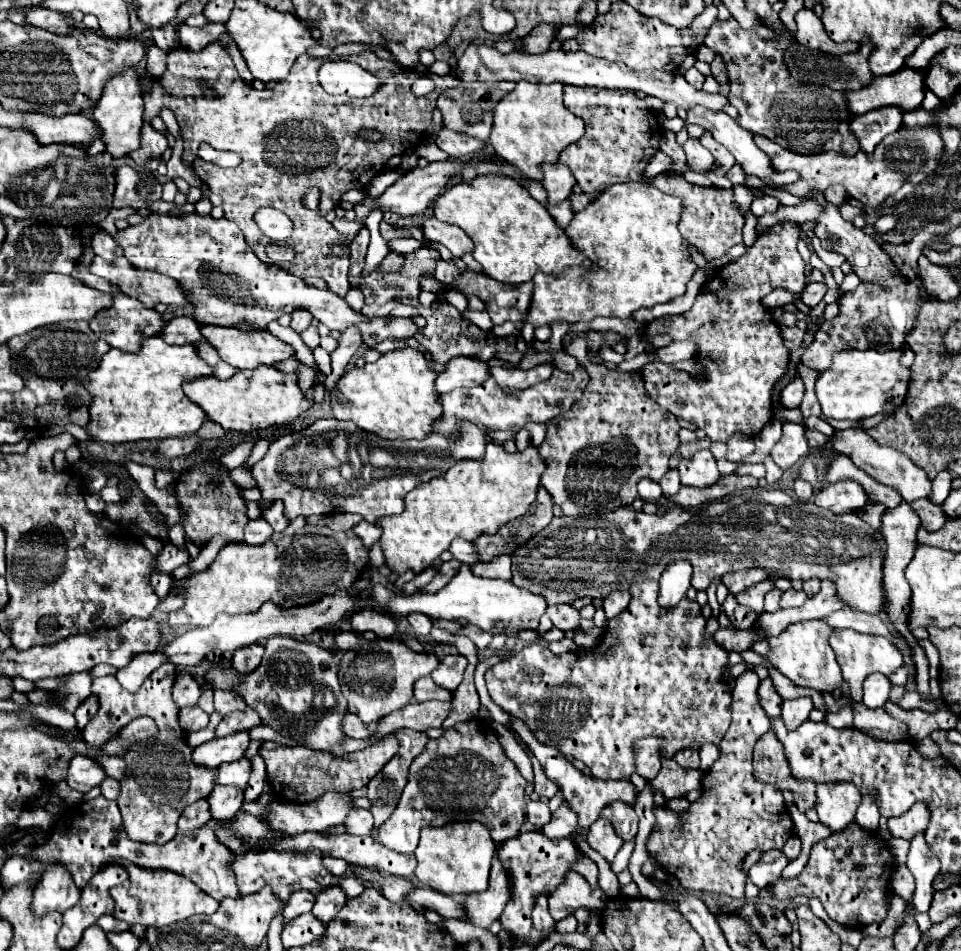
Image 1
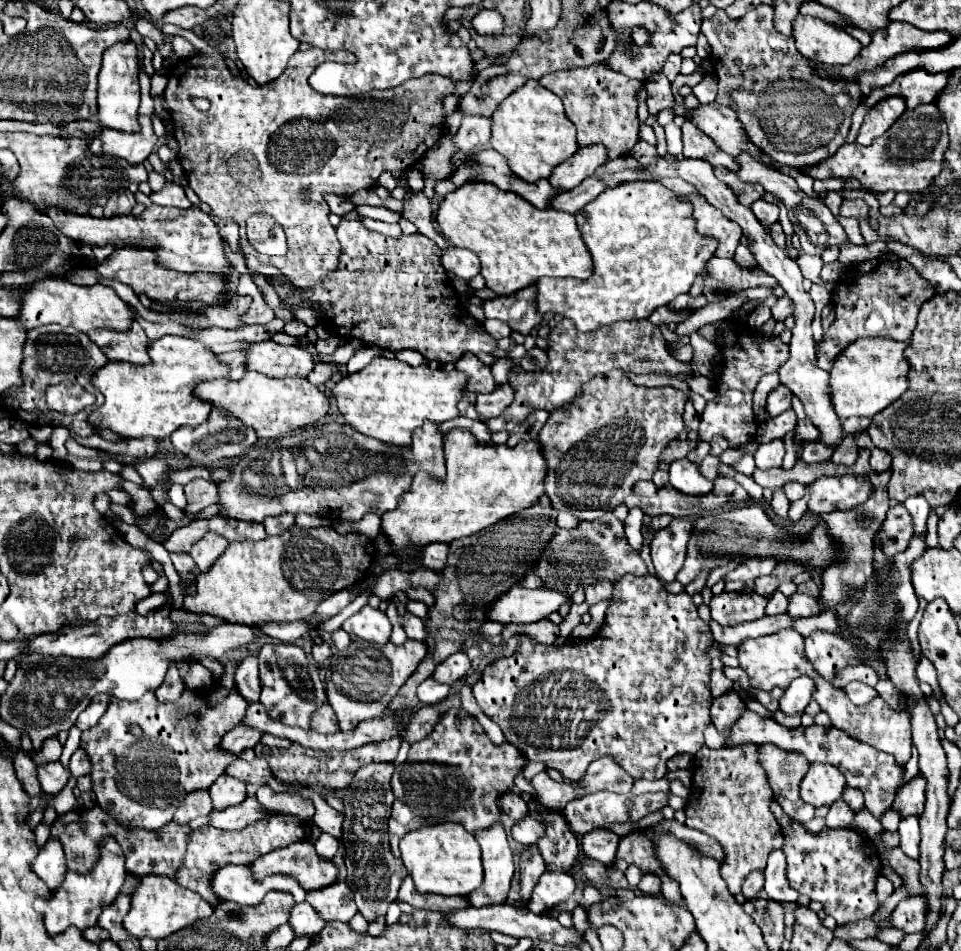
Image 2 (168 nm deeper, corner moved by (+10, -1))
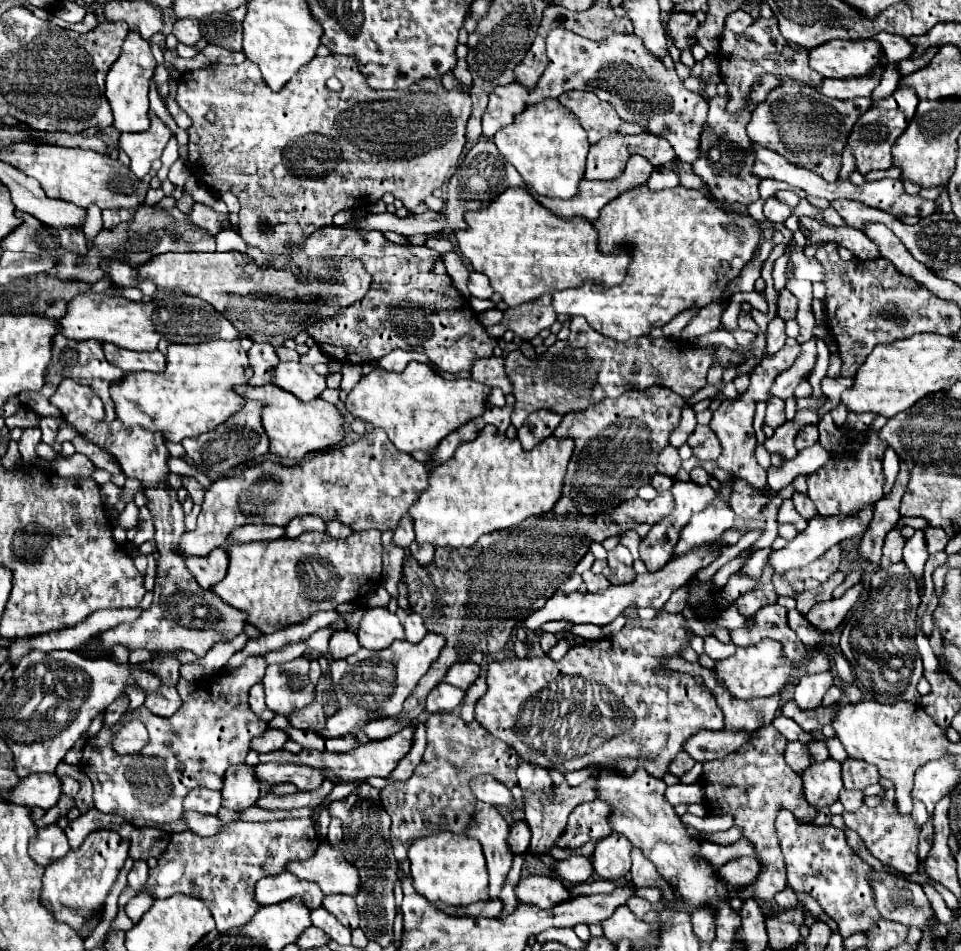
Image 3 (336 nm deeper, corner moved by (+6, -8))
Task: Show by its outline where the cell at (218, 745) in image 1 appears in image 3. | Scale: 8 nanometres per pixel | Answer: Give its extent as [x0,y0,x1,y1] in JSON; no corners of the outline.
[250,729,286,753]

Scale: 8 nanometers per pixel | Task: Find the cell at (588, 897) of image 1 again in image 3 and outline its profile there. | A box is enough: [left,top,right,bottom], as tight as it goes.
[516,875,570,909]

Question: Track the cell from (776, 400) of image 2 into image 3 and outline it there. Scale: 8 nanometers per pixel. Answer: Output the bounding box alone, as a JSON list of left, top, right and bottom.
[764,397,786,429]

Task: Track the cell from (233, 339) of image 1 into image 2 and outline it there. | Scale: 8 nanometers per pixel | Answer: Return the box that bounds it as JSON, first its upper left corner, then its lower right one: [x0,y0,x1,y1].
[246,342,314,378]

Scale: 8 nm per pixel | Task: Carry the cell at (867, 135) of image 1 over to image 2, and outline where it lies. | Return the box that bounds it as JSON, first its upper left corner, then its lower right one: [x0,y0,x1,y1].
[856,96,906,146]

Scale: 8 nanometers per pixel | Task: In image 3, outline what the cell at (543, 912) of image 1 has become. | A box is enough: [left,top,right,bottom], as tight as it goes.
[526,775,596,857]

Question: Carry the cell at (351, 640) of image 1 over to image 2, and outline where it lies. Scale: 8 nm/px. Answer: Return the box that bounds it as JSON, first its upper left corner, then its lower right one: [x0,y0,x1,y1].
[312,644,332,664]

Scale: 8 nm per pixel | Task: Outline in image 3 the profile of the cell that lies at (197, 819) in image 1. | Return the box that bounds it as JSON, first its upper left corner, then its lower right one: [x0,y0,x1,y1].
[184,789,220,815]

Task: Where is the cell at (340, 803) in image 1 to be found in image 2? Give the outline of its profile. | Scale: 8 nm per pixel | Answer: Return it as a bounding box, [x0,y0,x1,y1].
[210,796,270,830]

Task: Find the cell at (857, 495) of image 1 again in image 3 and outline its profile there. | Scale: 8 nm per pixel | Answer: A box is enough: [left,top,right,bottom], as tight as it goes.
[808,433,886,517]

